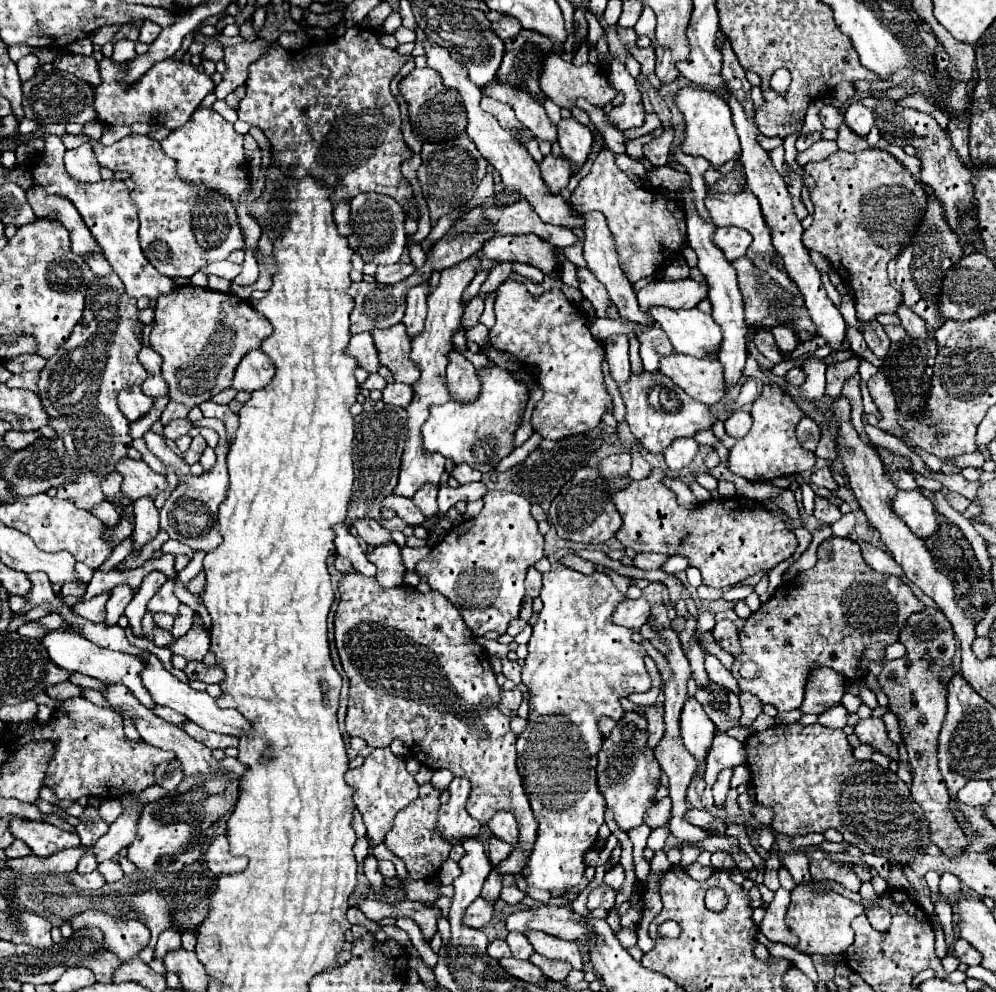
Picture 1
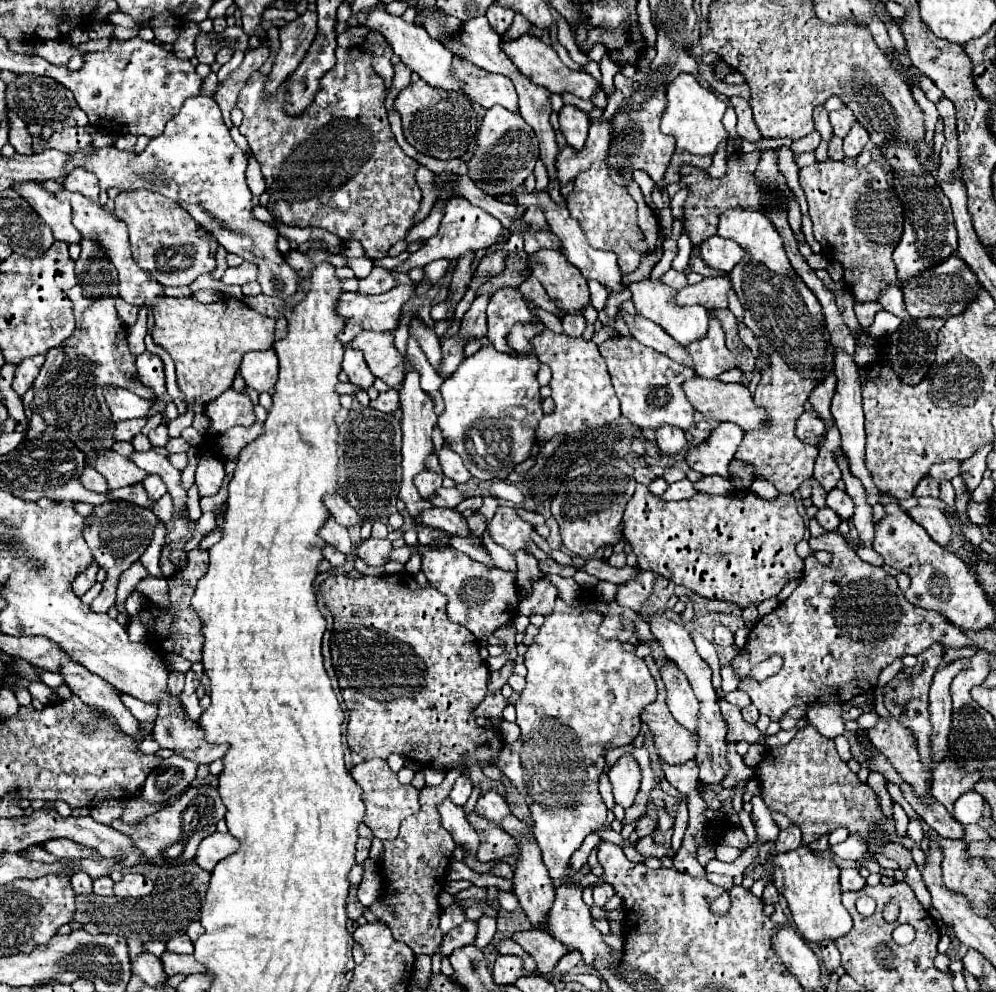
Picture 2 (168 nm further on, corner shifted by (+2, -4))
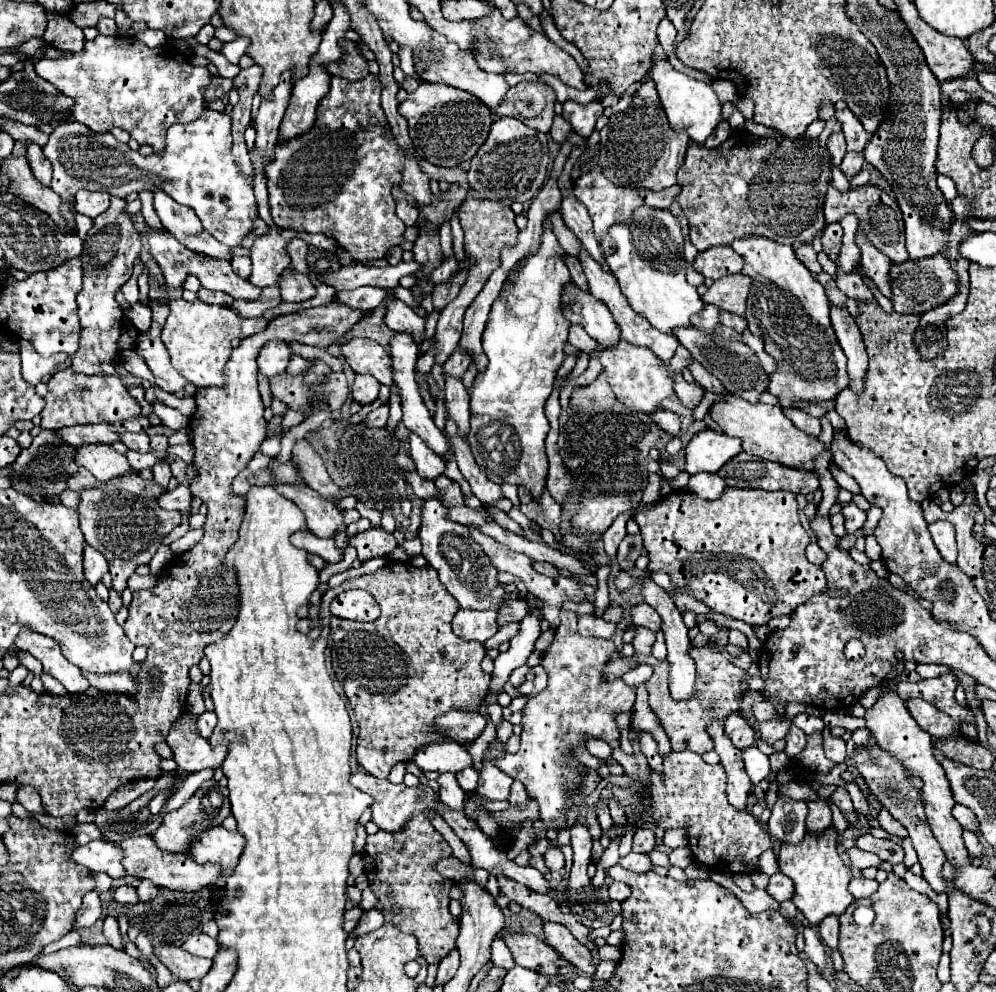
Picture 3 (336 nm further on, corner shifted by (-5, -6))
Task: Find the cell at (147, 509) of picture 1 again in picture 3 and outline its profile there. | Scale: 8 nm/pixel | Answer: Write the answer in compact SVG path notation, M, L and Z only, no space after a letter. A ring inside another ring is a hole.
M159 461L155 467L153 467L153 479L161 485L161 487L167 487L169 485L169 479L171 479L171 469L165 461Z

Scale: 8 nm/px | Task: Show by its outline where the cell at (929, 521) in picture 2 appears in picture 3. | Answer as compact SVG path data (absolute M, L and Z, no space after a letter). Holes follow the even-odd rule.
M935 521L935 523L929 523L929 533L931 533L941 557L947 563L957 563L957 543L955 543L953 525L947 521Z

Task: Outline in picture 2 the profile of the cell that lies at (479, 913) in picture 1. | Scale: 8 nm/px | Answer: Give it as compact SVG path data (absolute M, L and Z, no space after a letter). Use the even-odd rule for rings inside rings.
M464 921L462 925L454 927L444 939L442 939L442 955L450 955L454 949L462 945L474 943L478 933L478 923L476 921Z

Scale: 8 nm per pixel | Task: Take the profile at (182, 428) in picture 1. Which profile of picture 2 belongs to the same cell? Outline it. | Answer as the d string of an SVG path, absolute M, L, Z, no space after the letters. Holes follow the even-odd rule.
M160 425L158 429L154 429L150 435L148 435L148 439L152 441L152 445L154 447L164 447L166 443L168 443L168 427L166 425Z

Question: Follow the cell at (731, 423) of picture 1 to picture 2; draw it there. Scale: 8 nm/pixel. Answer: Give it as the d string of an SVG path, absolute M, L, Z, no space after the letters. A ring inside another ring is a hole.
M720 423L704 443L688 449L686 461L694 471L700 471L704 475L728 477L728 465L742 439L742 427L736 423Z

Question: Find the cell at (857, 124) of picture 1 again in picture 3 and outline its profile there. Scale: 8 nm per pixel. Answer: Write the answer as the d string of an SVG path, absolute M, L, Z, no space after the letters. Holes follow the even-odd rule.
M847 153L845 159L843 159L843 163L839 165L839 169L843 171L843 175L847 179L851 179L851 177L855 177L863 169L863 163L865 163L863 153Z

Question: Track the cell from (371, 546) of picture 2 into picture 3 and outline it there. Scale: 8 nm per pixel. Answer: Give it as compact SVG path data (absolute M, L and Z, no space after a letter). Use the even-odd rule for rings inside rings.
M381 527L367 529L349 539L349 543L357 549L359 561L369 561L375 557L389 557L389 553L397 547L397 541L391 533Z

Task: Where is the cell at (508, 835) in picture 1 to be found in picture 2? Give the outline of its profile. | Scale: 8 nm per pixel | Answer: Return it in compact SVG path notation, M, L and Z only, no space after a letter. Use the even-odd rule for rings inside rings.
M490 791L490 793L486 793L486 795L482 795L478 799L478 803L474 807L474 813L480 815L480 817L486 817L488 821L492 821L496 825L502 825L504 817L512 815L512 811L506 805L506 801L498 793L494 793L494 791Z

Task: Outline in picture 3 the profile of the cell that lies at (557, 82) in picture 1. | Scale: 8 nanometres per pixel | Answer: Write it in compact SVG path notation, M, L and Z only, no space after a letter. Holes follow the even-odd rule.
M493 9L487 17L473 19L473 57L479 65L479 69L489 73L551 73L559 77L565 85L575 89L585 89L583 71L575 63L575 59L559 49L555 43L551 43L545 33L529 29L519 17L505 19L499 9Z

